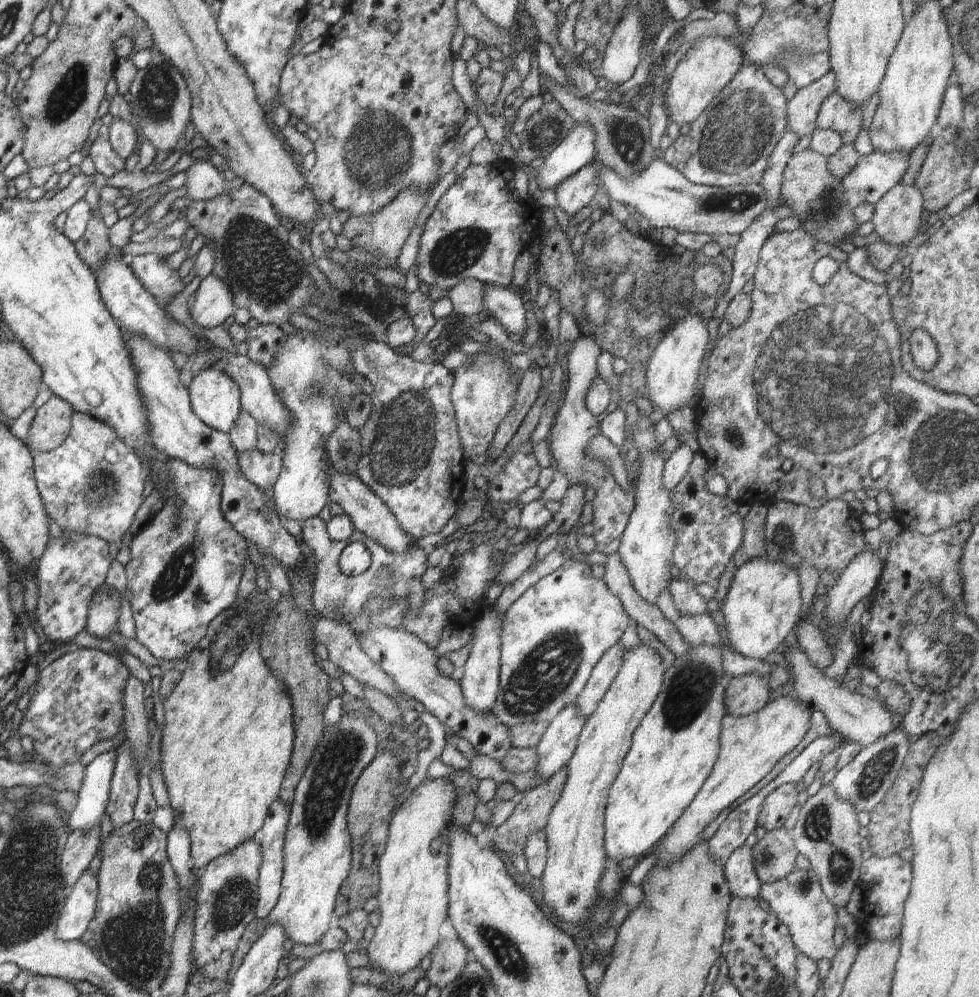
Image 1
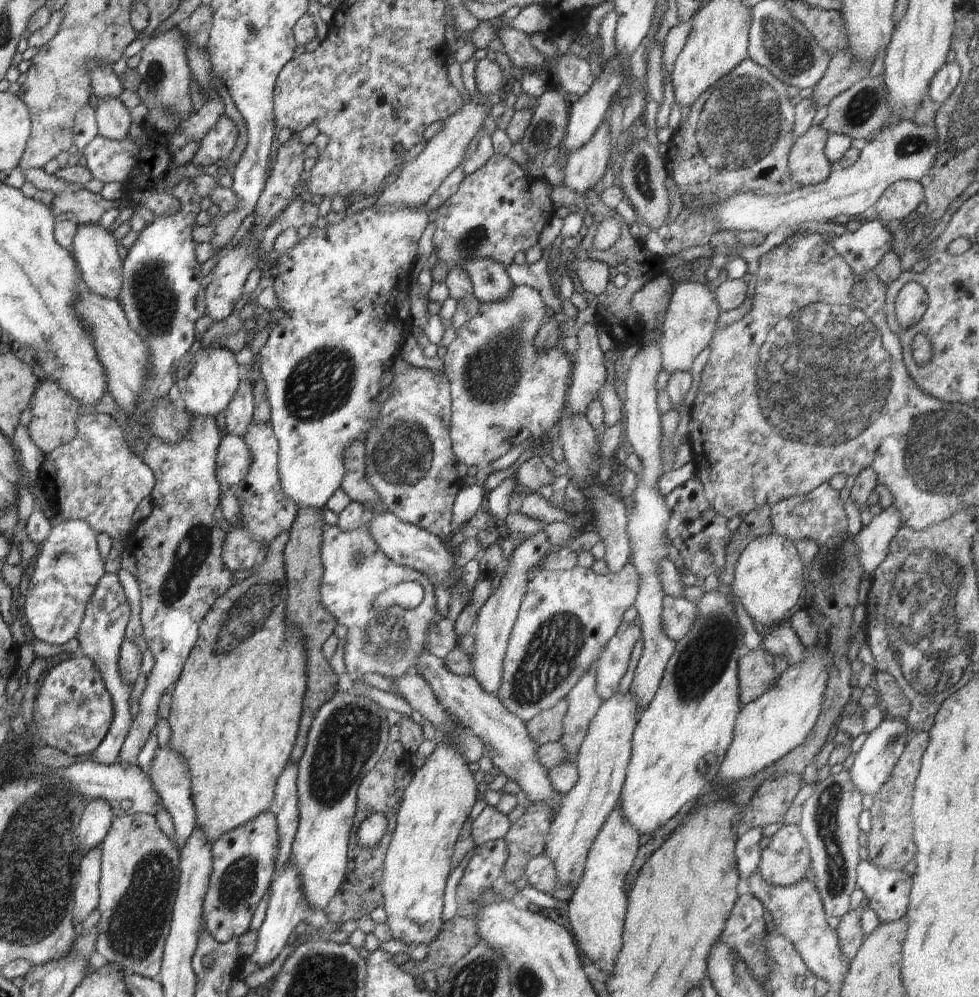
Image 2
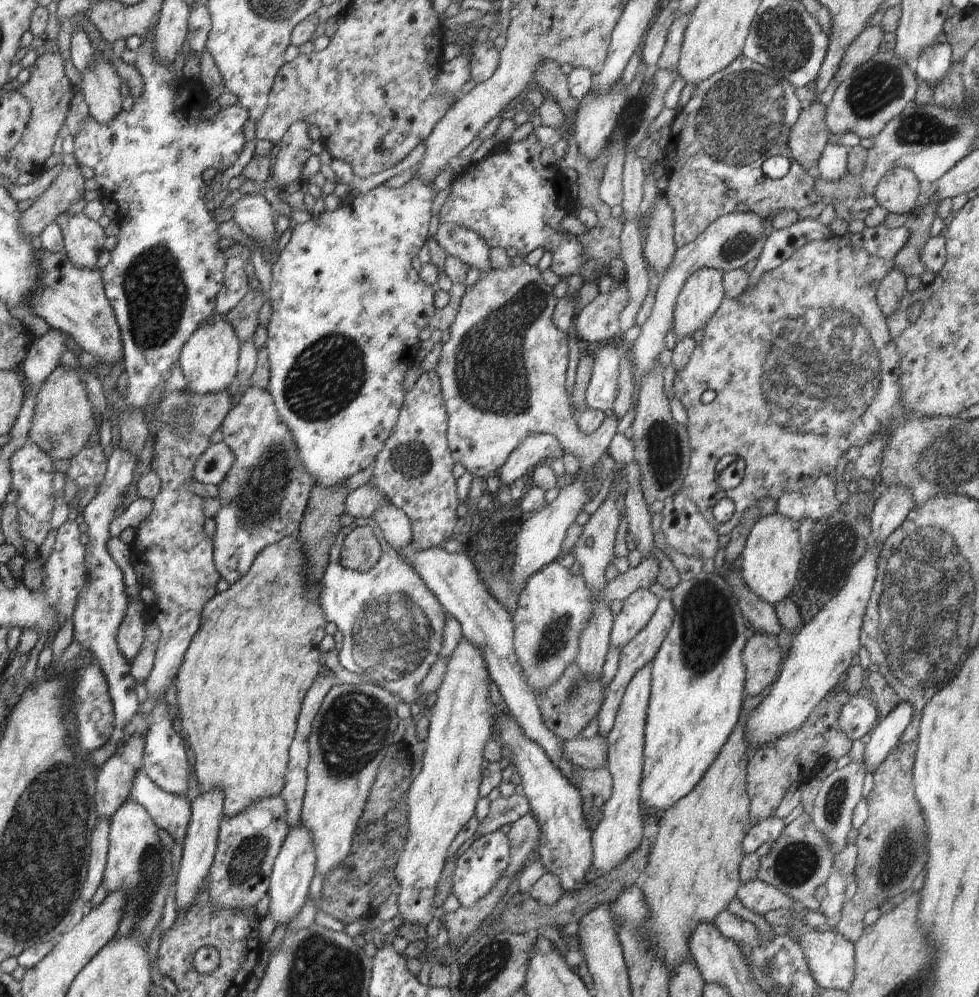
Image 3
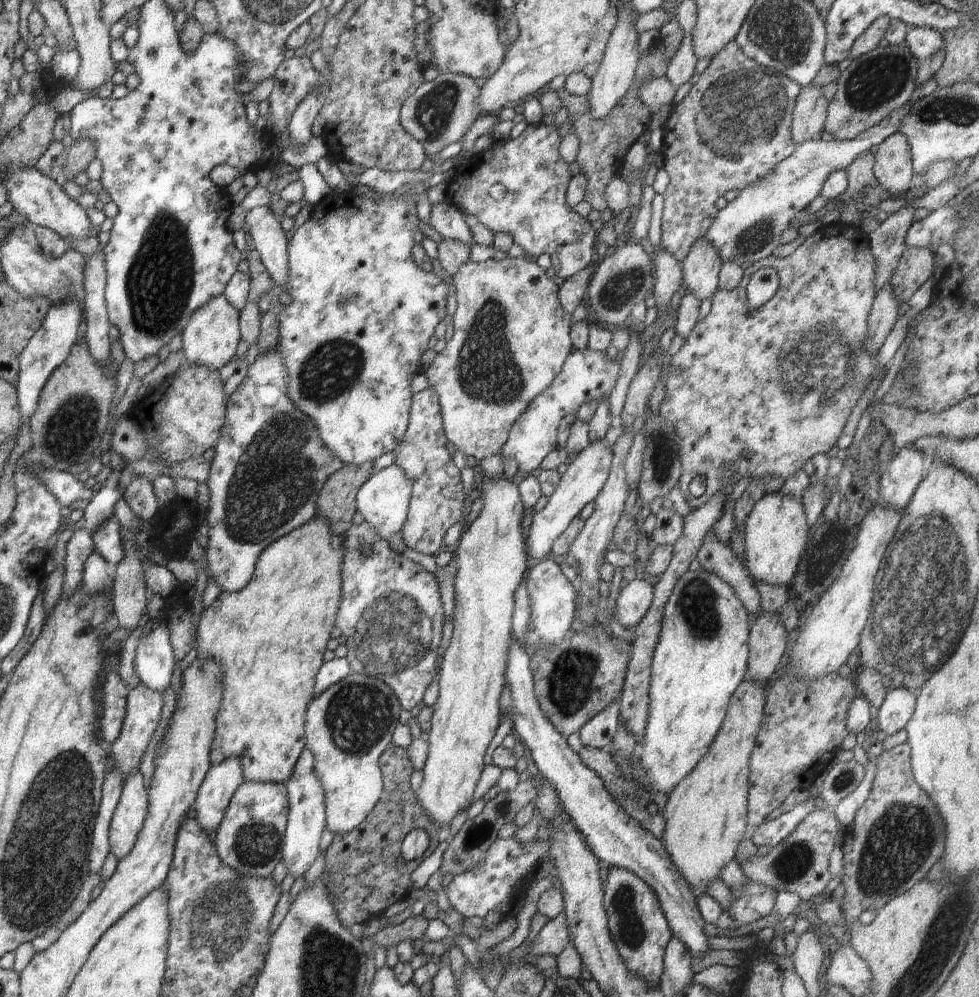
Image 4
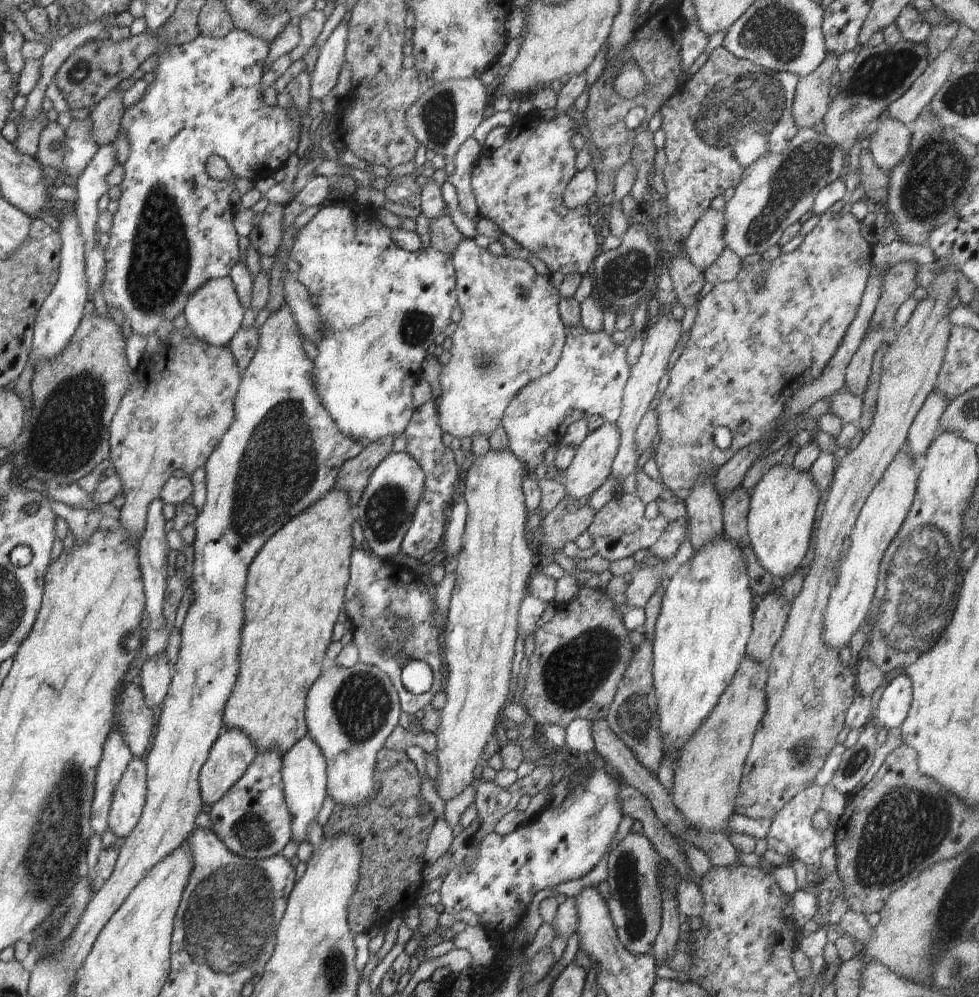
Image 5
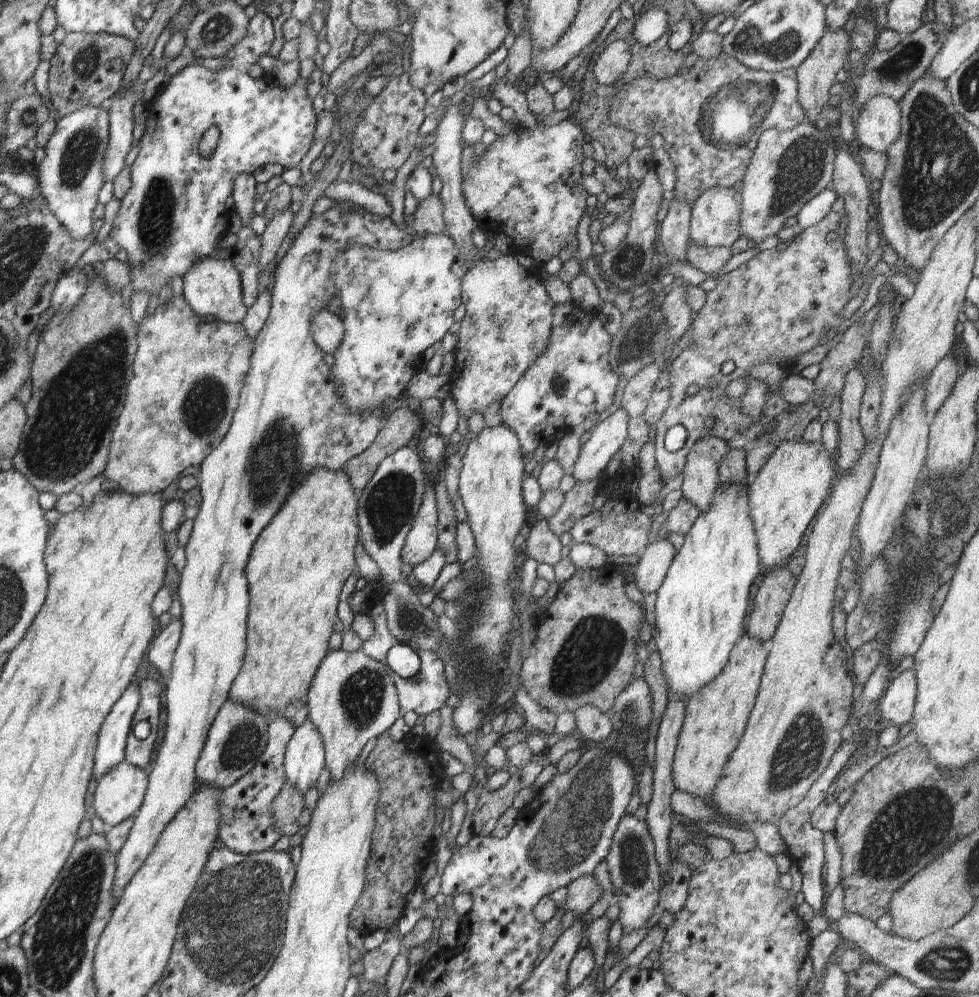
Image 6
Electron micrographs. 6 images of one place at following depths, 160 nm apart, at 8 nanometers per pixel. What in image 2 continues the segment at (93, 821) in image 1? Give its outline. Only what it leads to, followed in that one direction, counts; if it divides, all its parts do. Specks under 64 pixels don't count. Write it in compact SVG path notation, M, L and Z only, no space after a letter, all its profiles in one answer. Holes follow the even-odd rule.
M105 572L100 582L96 584L96 589L90 602L86 604L86 611L78 634L76 634L76 640L79 640L80 648L84 655L92 658L92 662L102 672L104 684L106 684L106 688L108 688L108 692L112 696L112 702L114 702L114 718L112 718L108 734L106 734L98 749L92 752L92 761L106 766L116 764L119 761L119 753L133 720L130 715L130 696L133 688L132 686L126 686L126 682L120 678L120 672L118 672L119 651L124 641L129 619L130 606L128 606L128 600L126 600L124 588L119 577L117 574Z

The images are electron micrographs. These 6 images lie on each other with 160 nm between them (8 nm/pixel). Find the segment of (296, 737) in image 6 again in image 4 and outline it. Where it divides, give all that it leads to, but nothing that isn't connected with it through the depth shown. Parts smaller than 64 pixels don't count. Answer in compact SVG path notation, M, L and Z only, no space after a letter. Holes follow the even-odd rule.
M308 747L300 753L294 768L291 777L285 782L289 800L289 813L287 814L287 827L283 840L282 859L284 859L287 872L293 874L296 879L312 866L320 851L320 837L327 826L327 818L324 789L315 771L314 755Z

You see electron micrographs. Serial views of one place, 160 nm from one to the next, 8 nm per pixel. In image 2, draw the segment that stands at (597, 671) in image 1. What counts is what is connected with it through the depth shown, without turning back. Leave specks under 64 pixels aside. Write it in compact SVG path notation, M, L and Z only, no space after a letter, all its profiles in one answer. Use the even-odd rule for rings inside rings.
M622 622L618 632L610 638L610 642L603 650L596 668L596 694L600 700L611 698L624 678L631 658L634 644L641 639L640 624L636 622Z

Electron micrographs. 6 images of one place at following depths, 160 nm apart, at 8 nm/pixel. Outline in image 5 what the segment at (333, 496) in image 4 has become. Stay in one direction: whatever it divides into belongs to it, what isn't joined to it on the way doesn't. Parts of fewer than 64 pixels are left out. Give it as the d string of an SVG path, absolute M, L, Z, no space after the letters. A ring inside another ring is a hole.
M394 437L380 438L365 446L362 452L347 460L339 470L334 489L344 489L355 511L356 504L360 500L370 475L390 453L394 444Z

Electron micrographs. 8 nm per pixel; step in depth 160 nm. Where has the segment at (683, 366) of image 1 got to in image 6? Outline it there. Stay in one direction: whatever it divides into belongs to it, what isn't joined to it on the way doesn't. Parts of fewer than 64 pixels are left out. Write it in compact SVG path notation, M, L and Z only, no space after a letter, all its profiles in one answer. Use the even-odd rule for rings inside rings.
M715 187L706 189L691 206L690 237L705 247L728 247L740 238L741 234L741 194L732 187Z

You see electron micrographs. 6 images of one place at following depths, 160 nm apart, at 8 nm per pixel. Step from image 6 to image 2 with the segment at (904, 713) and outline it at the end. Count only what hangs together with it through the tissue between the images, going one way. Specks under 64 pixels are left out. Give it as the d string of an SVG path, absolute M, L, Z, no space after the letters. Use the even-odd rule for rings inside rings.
M889 717L870 732L866 742L864 742L860 751L856 753L854 764L849 770L850 780L860 790L860 794L876 796L884 788L884 784L888 782L890 774L894 772L894 766L898 764L906 744L908 744L910 735L911 730L904 720Z

